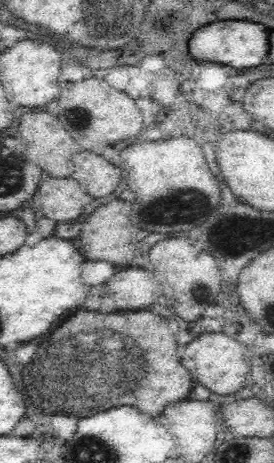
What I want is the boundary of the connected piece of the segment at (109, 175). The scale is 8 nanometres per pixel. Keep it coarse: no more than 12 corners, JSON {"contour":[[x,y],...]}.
{"contour":[[82,148],[70,177],[93,198],[118,186],[121,166]]}

